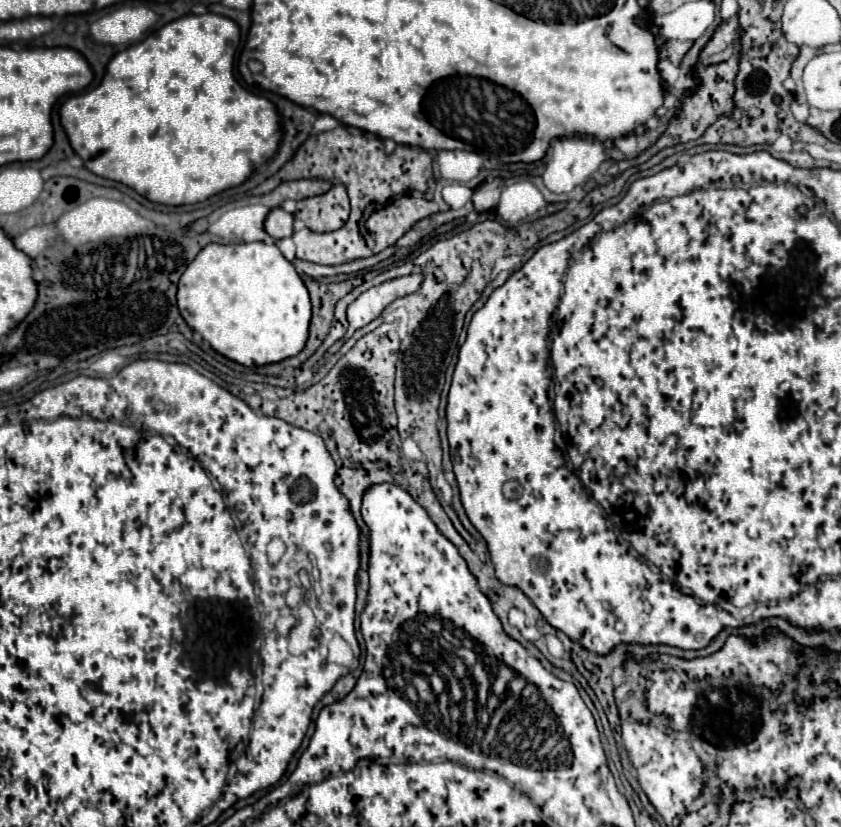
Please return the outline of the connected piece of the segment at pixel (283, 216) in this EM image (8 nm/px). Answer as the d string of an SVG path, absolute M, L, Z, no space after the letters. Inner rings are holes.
M272 208L266 216L266 222L264 222L264 230L274 238L274 240L280 240L284 236L290 236L292 234L292 220L294 216L284 212L282 208Z

